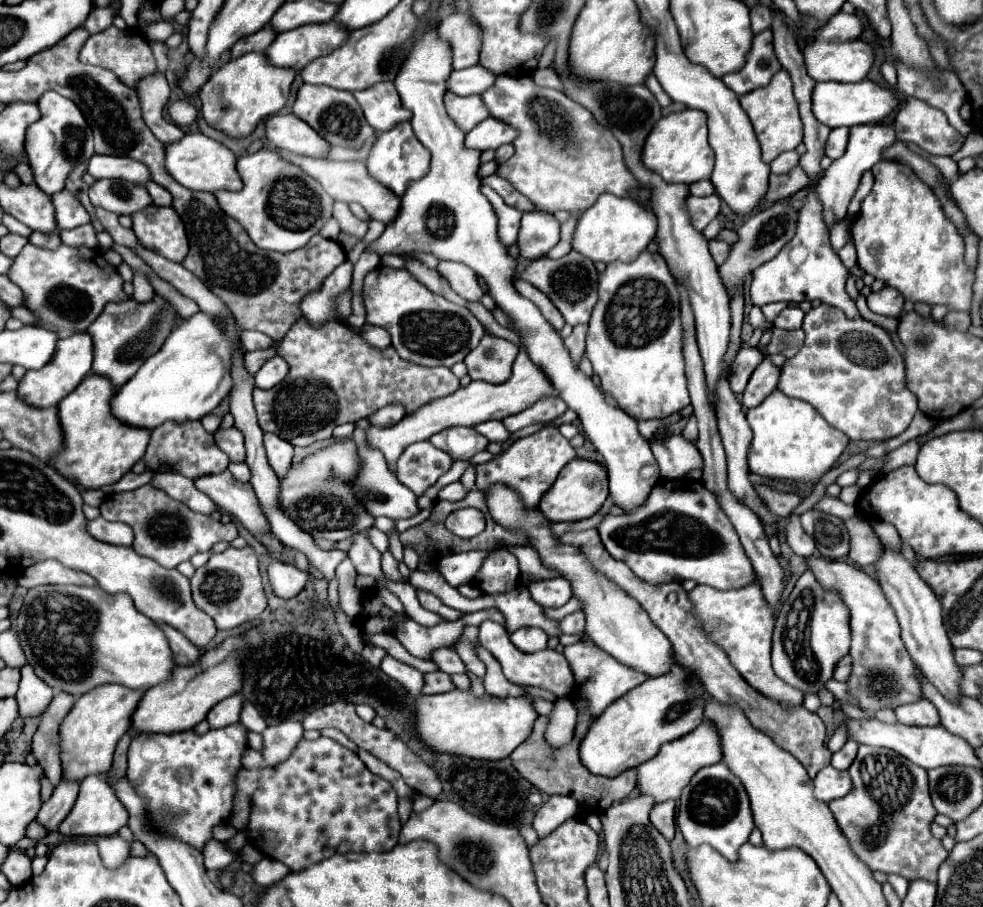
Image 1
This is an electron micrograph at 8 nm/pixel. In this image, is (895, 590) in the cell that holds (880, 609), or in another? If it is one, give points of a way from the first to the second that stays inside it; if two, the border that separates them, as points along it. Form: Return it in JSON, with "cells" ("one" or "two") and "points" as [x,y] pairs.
{"cells":"two","points":[[878,581],[884,591],[886,600],[892,605],[898,617],[904,646],[916,666]]}

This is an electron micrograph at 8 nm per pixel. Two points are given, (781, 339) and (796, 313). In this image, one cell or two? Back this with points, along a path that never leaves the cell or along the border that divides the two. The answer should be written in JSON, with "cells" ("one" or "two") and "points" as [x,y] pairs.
{"cells":"two","points":[[773,327],[784,330],[795,330],[801,328]]}

